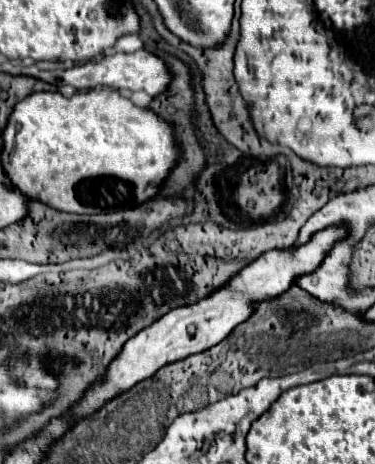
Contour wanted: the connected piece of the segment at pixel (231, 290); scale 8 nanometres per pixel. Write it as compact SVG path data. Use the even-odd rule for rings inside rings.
M327 227L319 231L307 245L303 247L291 247L289 251L269 251L249 263L245 269L241 269L233 281L227 283L227 287L215 291L207 299L201 299L199 303L177 307L175 311L169 311L169 315L163 315L157 319L157 323L145 327L135 337L131 337L123 351L111 361L107 367L107 375L103 383L97 383L85 393L85 399L73 409L75 415L89 415L89 411L95 411L105 401L113 399L121 391L127 391L141 379L147 379L153 375L153 371L161 369L167 363L185 359L193 353L201 353L213 345L217 345L221 339L225 339L233 327L243 323L251 311L253 303L259 299L271 299L273 295L281 295L281 291L287 291L291 283L297 279L297 275L309 273L317 269L317 263L323 261L325 253L333 247L333 243L341 237L345 237L345 227Z

